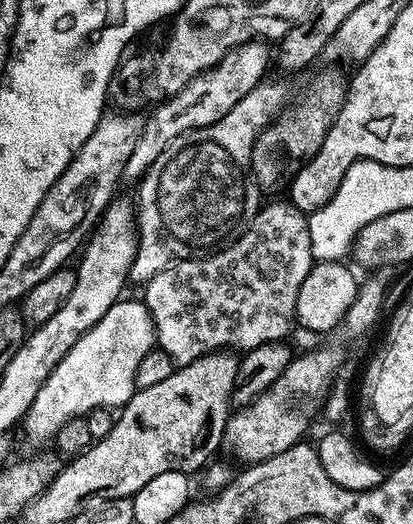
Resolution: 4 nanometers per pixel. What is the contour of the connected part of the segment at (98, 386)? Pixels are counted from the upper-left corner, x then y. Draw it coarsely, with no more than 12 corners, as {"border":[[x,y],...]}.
{"border":[[118,300],[51,370],[23,421],[67,420],[133,397],[154,348],[149,307]]}

